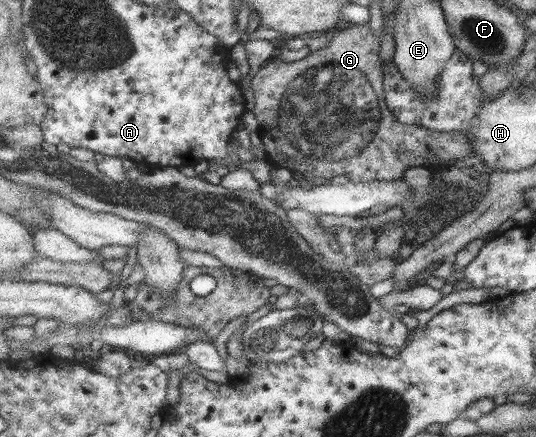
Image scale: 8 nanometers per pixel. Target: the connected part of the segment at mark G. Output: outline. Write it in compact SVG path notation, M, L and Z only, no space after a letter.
M368 22L361 25L351 23L343 30L333 31L329 36L330 40L327 47L309 53L306 57L296 62L282 62L280 58L277 58L260 69L251 82L251 88L256 100L254 114L259 126L257 132L259 137L262 137L262 142L264 142L266 160L274 165L276 169L289 168L291 171L303 176L304 179L313 185L324 185L326 180L330 180L330 178L334 178L338 174L348 177L353 182L368 184L375 180L397 180L403 178L404 172L410 166L423 165L430 167L433 164L446 166L455 162L456 159L464 160L464 158L473 158L475 164L480 164L480 158L474 153L472 141L468 139L468 135L464 135L464 133L430 131L417 125L403 124L394 117L386 101L385 74L383 73L382 60L380 60L380 40L372 32Z

